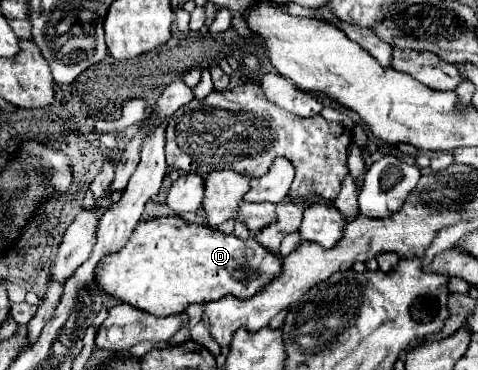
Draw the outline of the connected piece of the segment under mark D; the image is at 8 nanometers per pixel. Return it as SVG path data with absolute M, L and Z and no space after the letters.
M162 216L140 222L126 246L100 260L96 278L108 294L122 302L154 316L172 316L188 304L218 300L226 294L252 298L280 272L282 256L258 244L254 236L242 240L204 224L188 224L180 216Z

